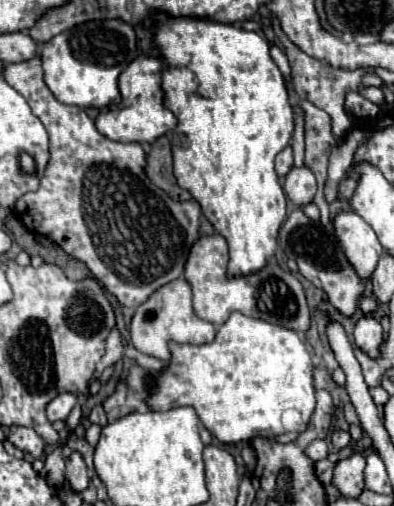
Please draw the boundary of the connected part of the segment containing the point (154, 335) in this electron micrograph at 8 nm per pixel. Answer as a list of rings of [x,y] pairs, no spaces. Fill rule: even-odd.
[[[174,279],[162,289],[154,291],[148,301],[144,301],[130,323],[130,341],[132,345],[146,355],[158,357],[160,361],[170,361],[170,341],[202,345],[210,343],[216,337],[216,327],[204,319],[198,319],[192,311],[192,291],[184,279]]]

